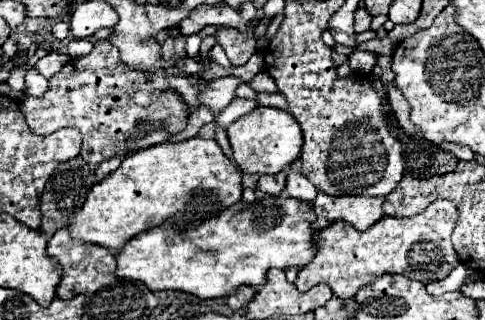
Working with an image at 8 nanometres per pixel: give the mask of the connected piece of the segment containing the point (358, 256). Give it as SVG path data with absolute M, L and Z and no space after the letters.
M444 199L434 201L426 211L412 219L384 217L366 231L356 231L352 225L336 221L316 235L314 243L318 253L310 265L300 269L296 287L298 291L308 291L320 283L326 283L332 287L336 297L352 299L362 287L370 285L376 277L386 273L400 273L422 281L424 285L440 281L460 265L460 259L450 241L454 227L456 223L452 223L452 201Z

